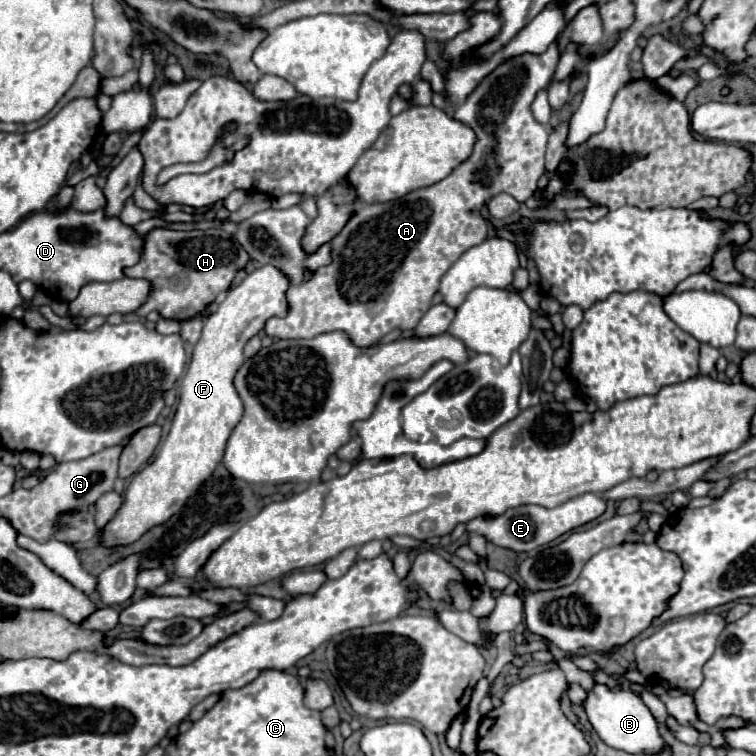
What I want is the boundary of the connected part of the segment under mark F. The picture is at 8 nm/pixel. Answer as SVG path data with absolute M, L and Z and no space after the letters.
M269 264L257 266L237 288L227 292L227 298L219 304L217 312L205 320L203 334L193 348L189 368L181 380L179 406L169 436L161 444L153 462L133 476L123 506L103 532L105 546L131 544L149 528L163 524L177 514L187 498L211 476L223 458L231 430L243 416L243 402L233 386L233 376L245 360L243 346L265 326L267 318L287 314L287 286L289 280L277 268Z

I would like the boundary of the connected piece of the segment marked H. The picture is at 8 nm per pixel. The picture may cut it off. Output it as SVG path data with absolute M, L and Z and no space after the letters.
M153 228L143 238L141 258L135 266L125 268L125 276L143 278L151 282L149 298L135 310L145 318L151 310L157 310L167 320L189 320L199 316L217 294L227 290L237 270L243 270L249 256L235 240L235 236L209 228L209 230L169 230Z

